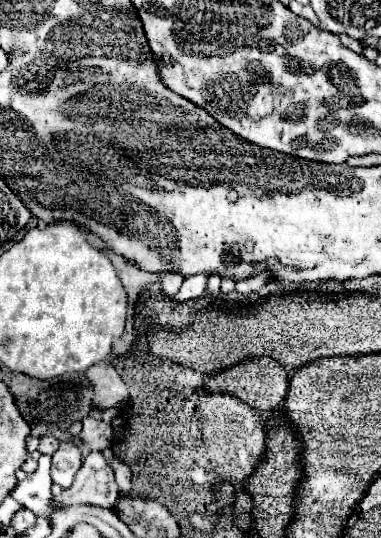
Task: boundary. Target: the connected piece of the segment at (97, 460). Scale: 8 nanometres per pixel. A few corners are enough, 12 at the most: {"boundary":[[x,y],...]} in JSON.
{"boundary":[[102,453],[84,457],[58,505],[114,507],[120,493]]}

